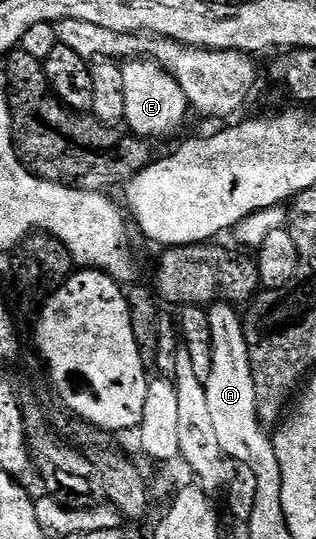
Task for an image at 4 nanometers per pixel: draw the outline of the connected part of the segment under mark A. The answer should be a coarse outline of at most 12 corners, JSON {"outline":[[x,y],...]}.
{"outline":[[214,302],[204,380],[226,458],[277,475],[238,308]]}

